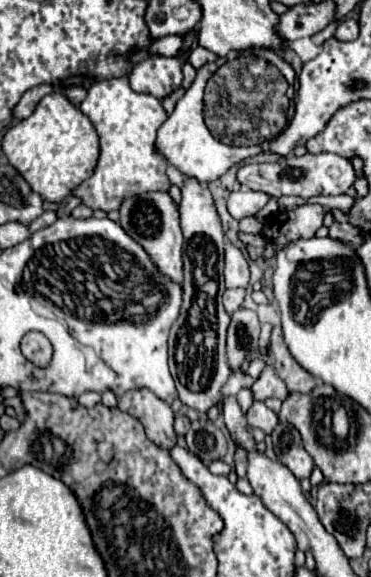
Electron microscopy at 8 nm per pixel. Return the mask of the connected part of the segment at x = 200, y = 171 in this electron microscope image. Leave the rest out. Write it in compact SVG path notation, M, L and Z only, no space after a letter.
M232 50L224 58L218 58L217 62L207 64L197 70L197 78L191 84L191 88L185 92L185 96L177 102L173 114L163 122L163 126L157 132L155 140L155 150L165 158L167 164L175 166L185 178L195 178L197 182L213 182L219 176L223 176L231 166L243 162L245 158L257 156L265 150L265 144L254 146L225 146L217 142L211 132L207 130L203 122L203 90L211 74L214 74L224 63L239 56L237 51Z

